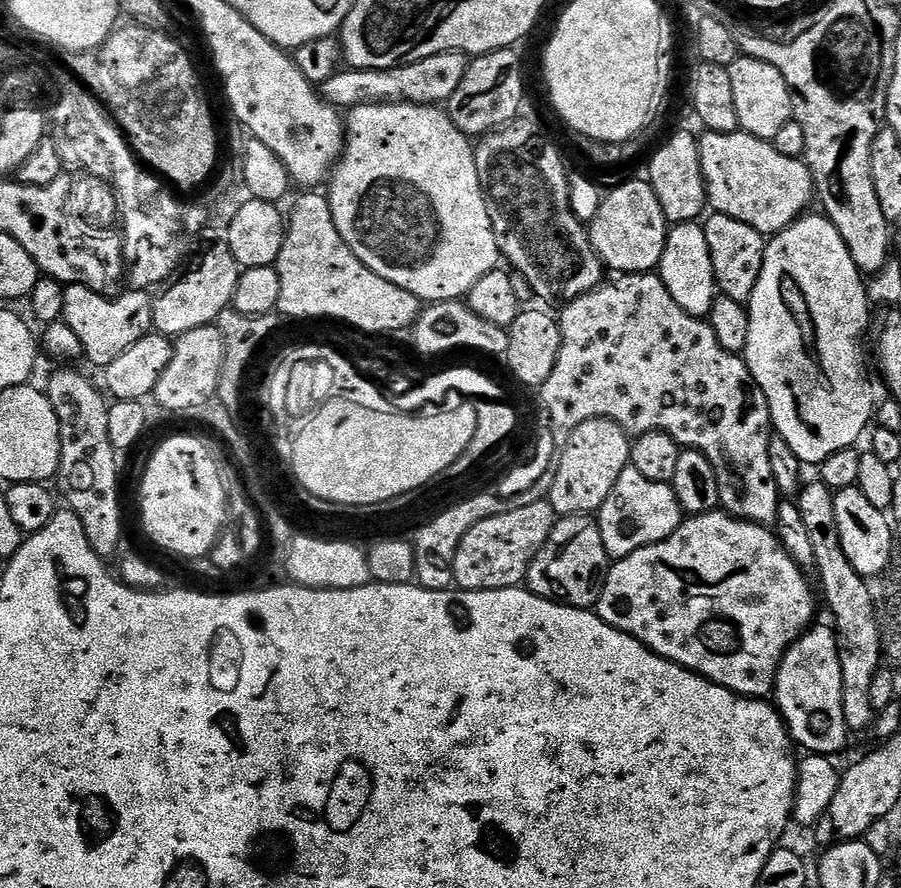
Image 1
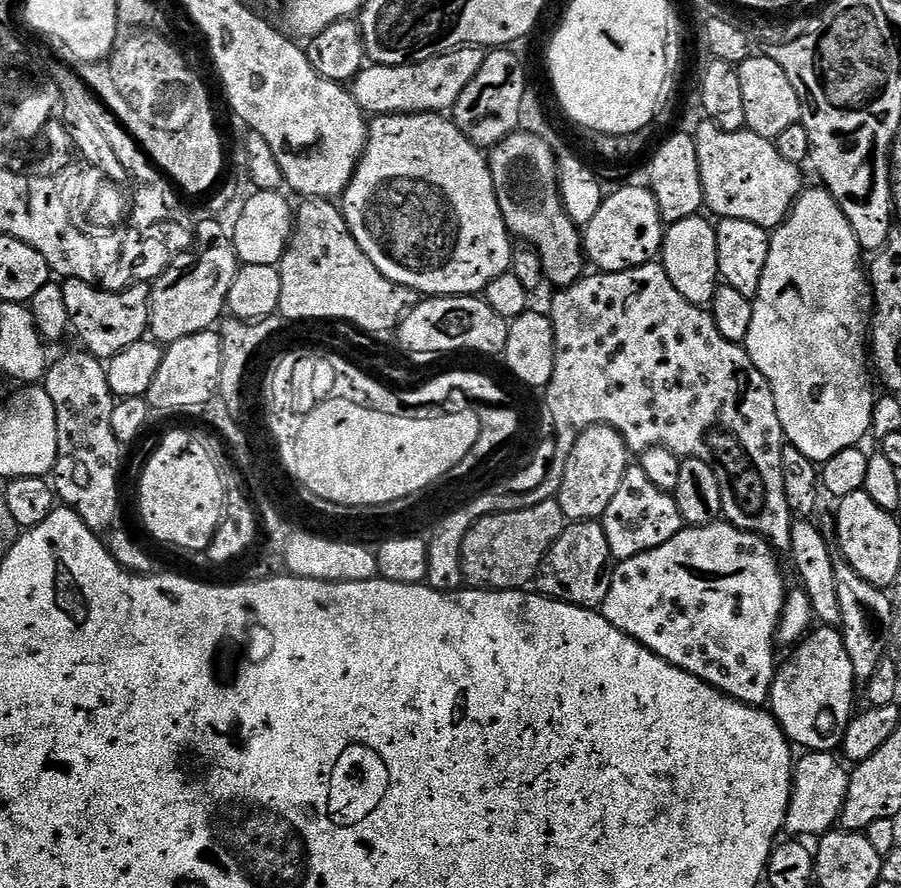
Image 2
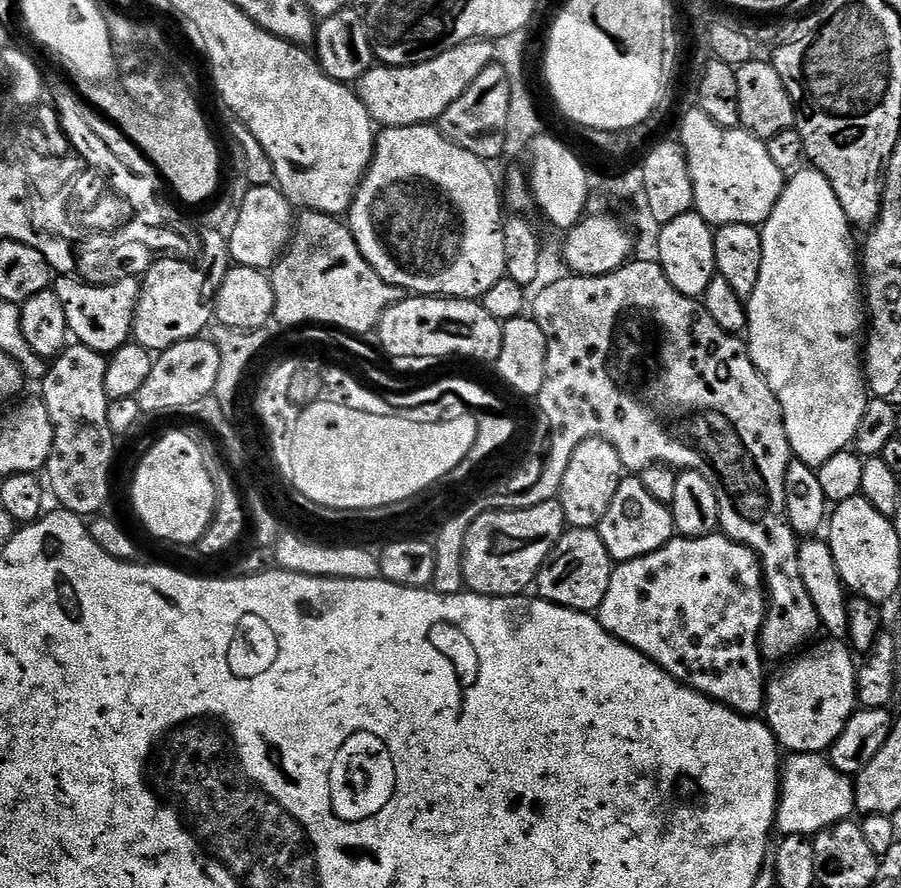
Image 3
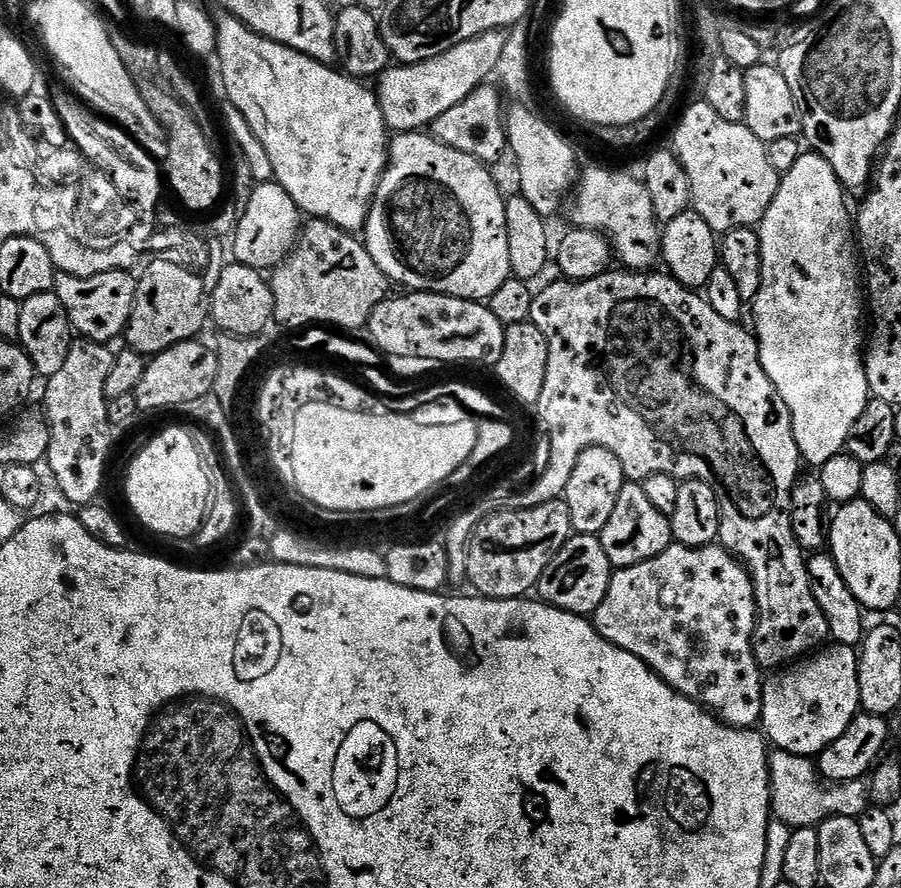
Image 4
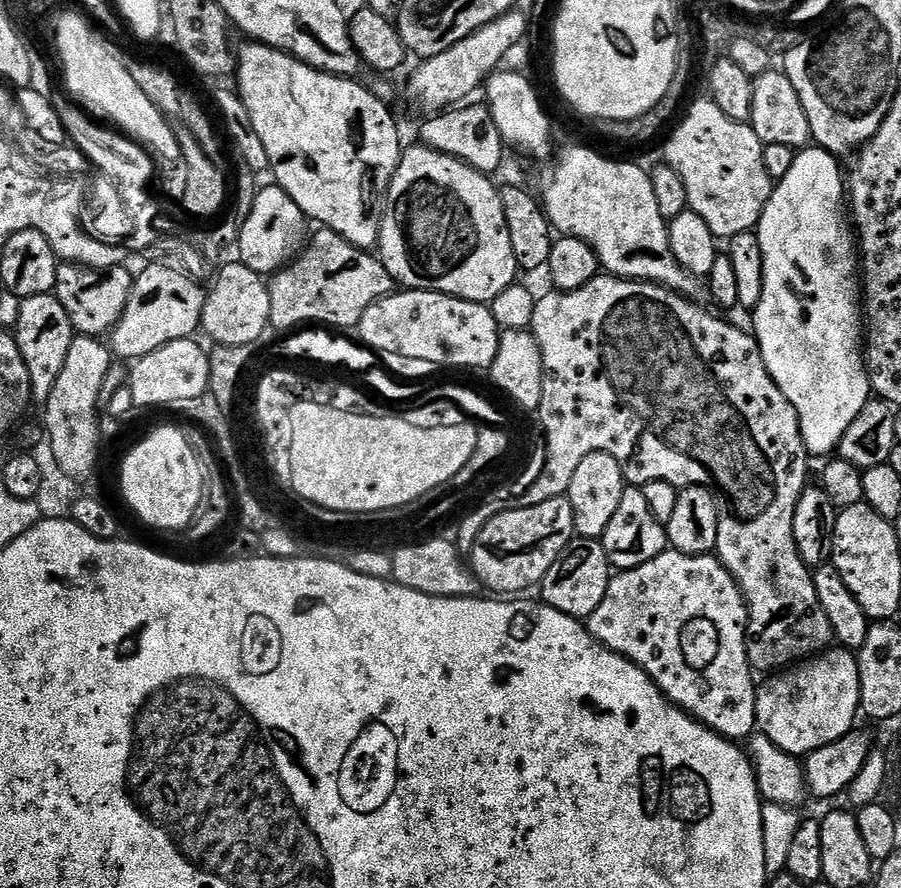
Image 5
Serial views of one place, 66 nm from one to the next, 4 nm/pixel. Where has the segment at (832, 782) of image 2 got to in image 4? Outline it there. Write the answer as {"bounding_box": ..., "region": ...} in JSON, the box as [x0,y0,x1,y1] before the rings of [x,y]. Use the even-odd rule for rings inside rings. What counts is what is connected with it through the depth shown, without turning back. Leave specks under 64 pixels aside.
{"bounding_box":[768,750,870,830],"region":[[[779,750],[768,758],[768,790],[775,819],[792,830],[816,828],[831,816],[859,818],[870,807],[870,788],[863,779],[843,780],[840,784],[825,782],[809,757]]]}

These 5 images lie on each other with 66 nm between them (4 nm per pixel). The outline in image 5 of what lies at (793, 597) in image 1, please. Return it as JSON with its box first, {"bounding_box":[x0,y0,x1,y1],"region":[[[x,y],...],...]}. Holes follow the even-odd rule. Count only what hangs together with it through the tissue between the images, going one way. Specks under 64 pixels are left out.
{"bounding_box":[586,550,758,742],"region":[[[666,550],[642,566],[617,571],[608,583],[606,598],[602,598],[598,610],[587,617],[586,627],[598,642],[634,661],[677,708],[695,716],[711,732],[740,742],[757,731],[758,684],[752,681],[754,673],[748,664],[746,639],[748,605],[735,578],[715,555],[687,556]]]}

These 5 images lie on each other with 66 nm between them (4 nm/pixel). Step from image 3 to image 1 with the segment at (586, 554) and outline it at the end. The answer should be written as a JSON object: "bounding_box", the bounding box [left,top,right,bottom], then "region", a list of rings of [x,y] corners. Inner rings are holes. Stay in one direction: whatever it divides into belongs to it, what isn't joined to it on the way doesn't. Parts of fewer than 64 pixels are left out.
{"bounding_box":[526,515,610,609],"region":[[[591,515],[557,519],[550,538],[532,559],[526,587],[535,596],[565,604],[571,608],[591,609],[600,598],[600,586],[609,567],[610,557],[602,542],[599,523]]]}

